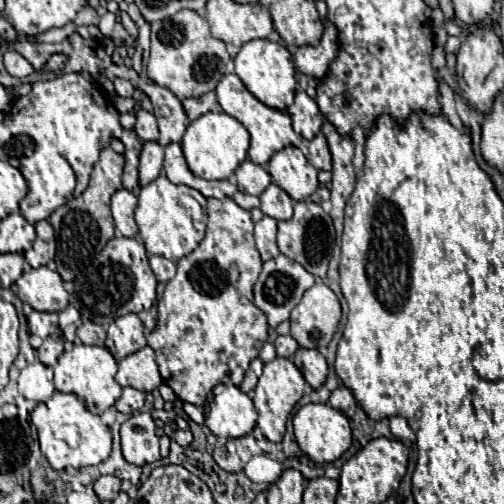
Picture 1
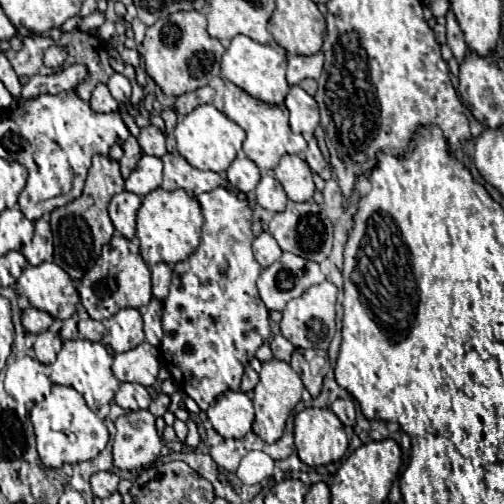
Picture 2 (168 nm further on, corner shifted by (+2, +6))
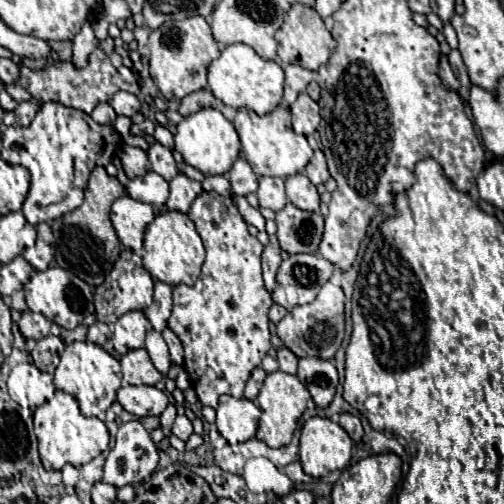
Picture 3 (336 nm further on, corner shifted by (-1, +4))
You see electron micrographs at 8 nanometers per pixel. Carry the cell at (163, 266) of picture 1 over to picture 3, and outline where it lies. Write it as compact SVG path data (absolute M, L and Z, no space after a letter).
M156 281L154 285L154 301L146 309L146 317L152 323L156 331L162 331L166 327L166 321L172 311L172 287L164 281Z

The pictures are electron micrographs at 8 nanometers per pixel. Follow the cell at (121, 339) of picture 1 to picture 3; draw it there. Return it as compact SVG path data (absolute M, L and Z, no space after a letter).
M130 311L122 315L114 325L112 343L114 349L124 355L132 349L144 347L144 337L150 331L150 323L142 311Z

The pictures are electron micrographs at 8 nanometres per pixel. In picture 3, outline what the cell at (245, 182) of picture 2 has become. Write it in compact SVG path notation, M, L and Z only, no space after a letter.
M238 159L230 169L230 183L236 195L248 195L258 189L258 175L252 171L248 161Z

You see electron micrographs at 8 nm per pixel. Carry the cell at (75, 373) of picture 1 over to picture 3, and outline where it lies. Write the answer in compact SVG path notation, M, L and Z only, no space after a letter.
M88 339L66 345L64 353L60 355L60 365L56 367L56 373L54 373L56 389L70 393L80 403L80 411L86 417L100 415L116 401L116 391L120 389L120 381L122 381L122 373L120 373L118 359L114 359L100 345Z

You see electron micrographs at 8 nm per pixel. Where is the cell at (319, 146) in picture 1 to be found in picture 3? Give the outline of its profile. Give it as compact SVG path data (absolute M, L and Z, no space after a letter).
M320 149L314 151L314 157L312 157L310 163L306 165L306 175L308 175L308 179L310 179L314 185L320 185L320 183L324 183L324 181L330 177L328 167L326 167L326 157L324 157L324 153L322 153Z

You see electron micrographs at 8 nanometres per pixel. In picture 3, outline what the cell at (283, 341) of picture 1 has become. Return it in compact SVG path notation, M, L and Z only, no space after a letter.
M282 345L280 349L278 349L278 355L276 355L276 359L278 359L278 363L280 363L280 371L286 371L286 373L296 373L296 369L298 369L298 357L286 347L286 345Z

